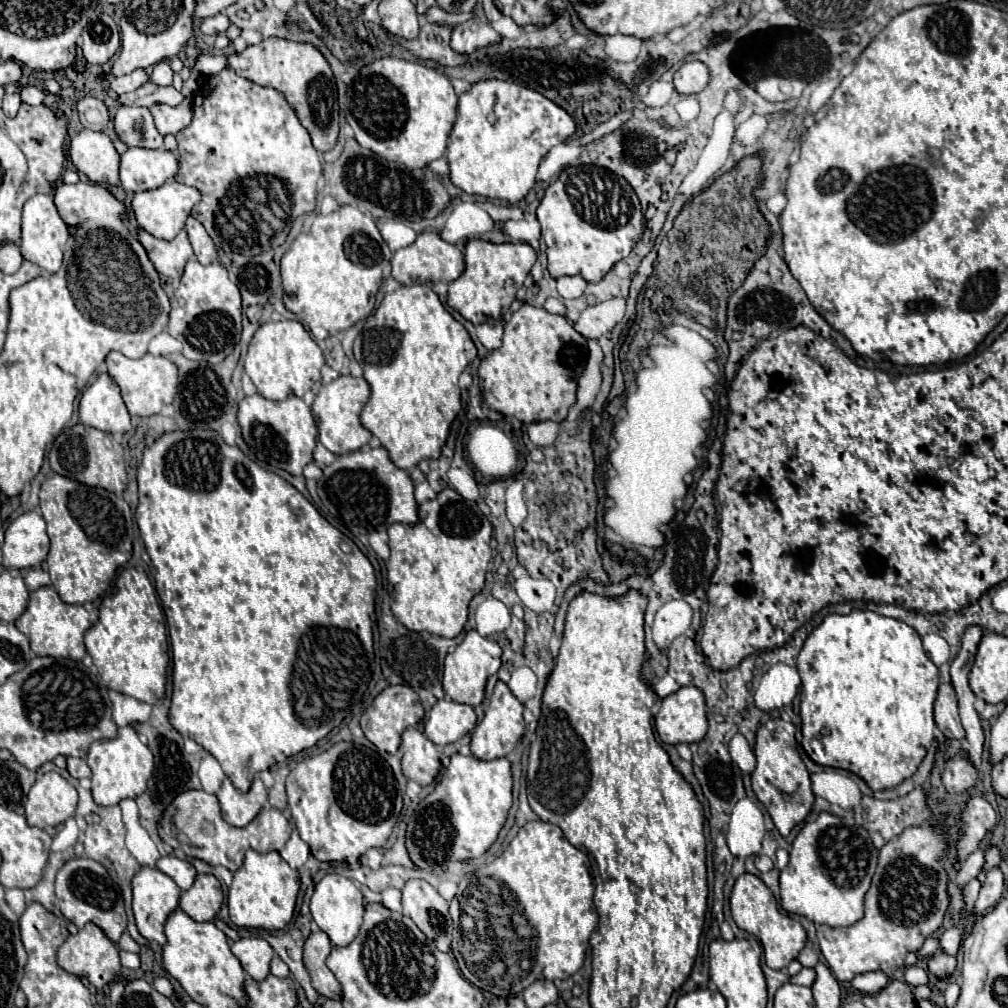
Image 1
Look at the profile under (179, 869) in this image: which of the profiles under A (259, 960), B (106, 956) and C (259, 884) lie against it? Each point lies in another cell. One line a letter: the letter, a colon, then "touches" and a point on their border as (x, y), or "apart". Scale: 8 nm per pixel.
A: apart
B: apart
C: apart

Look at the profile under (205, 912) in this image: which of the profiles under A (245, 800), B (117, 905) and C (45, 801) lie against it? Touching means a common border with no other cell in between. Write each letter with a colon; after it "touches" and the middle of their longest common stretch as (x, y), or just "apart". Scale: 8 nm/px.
A: apart
B: apart
C: apart

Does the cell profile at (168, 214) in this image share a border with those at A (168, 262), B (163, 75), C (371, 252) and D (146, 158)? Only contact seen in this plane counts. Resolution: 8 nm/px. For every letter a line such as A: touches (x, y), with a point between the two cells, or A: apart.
A: touches (160, 237)
B: apart
C: apart
D: touches (155, 188)

